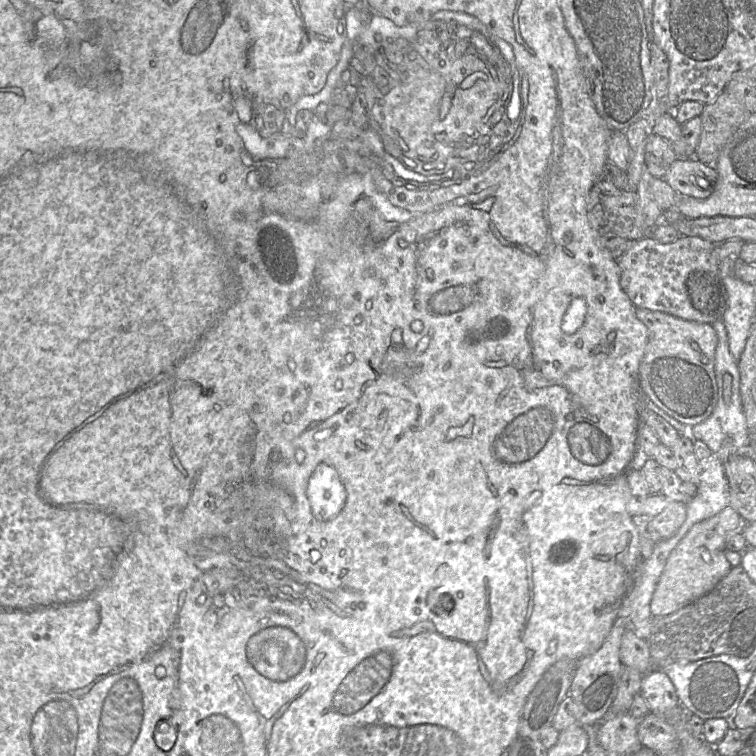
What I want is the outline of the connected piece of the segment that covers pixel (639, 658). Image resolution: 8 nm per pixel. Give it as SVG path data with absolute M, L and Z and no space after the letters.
M629 626L622 636L620 659L624 666L633 667L642 675L656 669L653 667L647 642L639 638Z

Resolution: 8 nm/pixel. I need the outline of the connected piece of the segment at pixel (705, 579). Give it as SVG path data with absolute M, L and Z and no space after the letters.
M731 506L693 525L667 559L651 599L651 614L667 616L711 591L732 568L724 554L726 539L742 527L743 519Z

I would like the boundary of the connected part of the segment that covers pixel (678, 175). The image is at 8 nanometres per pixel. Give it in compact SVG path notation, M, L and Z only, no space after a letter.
M695 158L676 159L670 165L664 180L680 196L705 199L713 193L718 174L714 167Z

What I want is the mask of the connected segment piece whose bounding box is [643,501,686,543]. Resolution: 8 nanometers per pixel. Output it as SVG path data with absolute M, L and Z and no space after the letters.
M671 501L658 515L650 519L644 530L654 542L671 538L684 523L686 518L686 504Z

